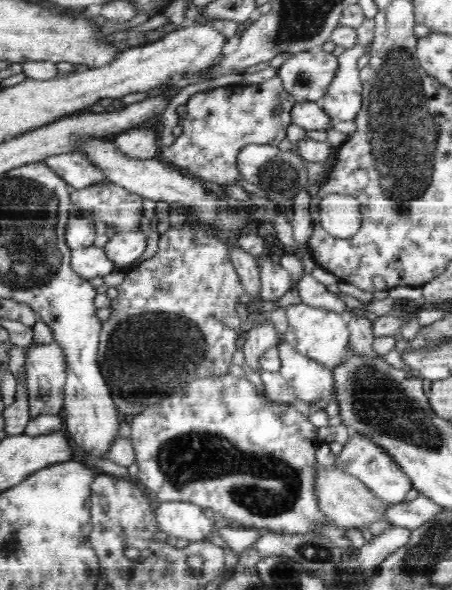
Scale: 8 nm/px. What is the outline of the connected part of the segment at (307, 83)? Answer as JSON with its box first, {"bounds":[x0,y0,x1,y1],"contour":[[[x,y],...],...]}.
{"bounds":[280,48,338,102],"contour":[[[330,48],[294,53],[280,67],[283,89],[297,102],[319,102],[338,70],[337,56]]]}

